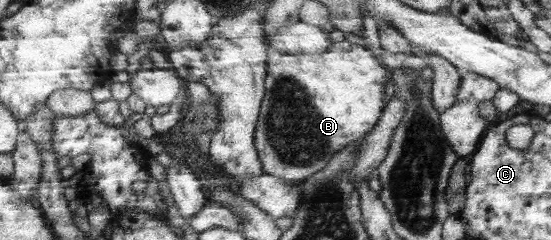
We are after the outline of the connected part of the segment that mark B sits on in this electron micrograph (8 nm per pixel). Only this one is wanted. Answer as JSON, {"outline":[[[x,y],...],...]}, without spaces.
{"outline":[[[333,42],[324,54],[284,54],[270,46],[267,64],[267,93],[263,100],[255,143],[264,173],[286,183],[300,184],[326,169],[337,153],[353,142],[364,139],[379,124],[388,103],[387,83],[393,72],[382,65],[367,47],[348,42]]]}

